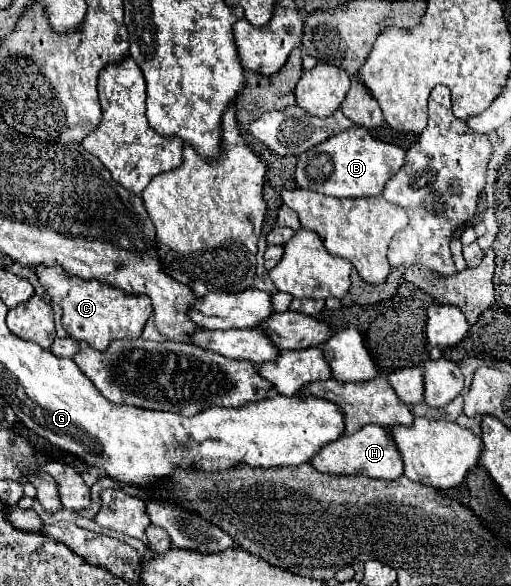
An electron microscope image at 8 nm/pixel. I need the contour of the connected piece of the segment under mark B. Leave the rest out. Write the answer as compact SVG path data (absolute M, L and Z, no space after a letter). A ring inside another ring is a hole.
M351 127L333 139L299 155L297 185L331 197L377 197L383 185L403 165L405 151L397 145L377 141L365 127Z

